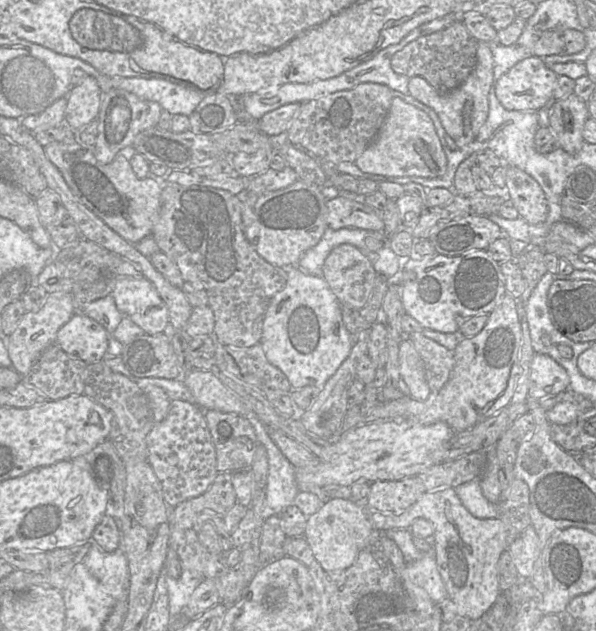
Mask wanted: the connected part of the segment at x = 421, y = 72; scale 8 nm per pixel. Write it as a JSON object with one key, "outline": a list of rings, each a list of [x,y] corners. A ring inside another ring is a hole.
{"outline":[[[462,21],[409,42],[391,58],[391,67],[407,77],[423,77],[437,92],[446,94],[458,88],[473,72],[477,64],[478,41]]]}

